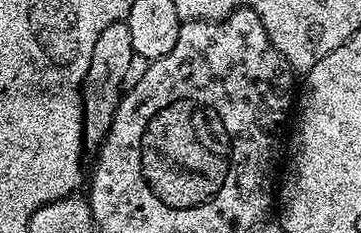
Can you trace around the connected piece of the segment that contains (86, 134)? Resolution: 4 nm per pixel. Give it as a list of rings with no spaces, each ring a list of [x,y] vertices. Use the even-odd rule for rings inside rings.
[[[128,21],[103,28],[103,32],[99,32],[99,40],[95,40],[95,48],[91,48],[91,60],[81,85],[81,137],[86,147],[100,147],[101,141],[107,136],[111,120],[115,120],[115,112],[121,103],[125,77],[132,62],[135,62],[135,55]]]

